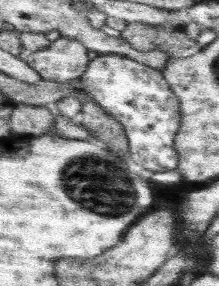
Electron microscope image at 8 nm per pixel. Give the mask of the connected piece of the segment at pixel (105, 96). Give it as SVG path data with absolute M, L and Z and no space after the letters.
M117 53L100 54L86 66L86 70L78 77L77 87L83 95L79 98L85 101L97 103L109 117L113 117L117 123L123 125L130 146L130 154L137 165L149 171L171 171L178 167L178 155L173 148L175 135L181 127L181 106L179 98L171 90L169 82L165 80L159 70L136 63L129 57L117 55Z

